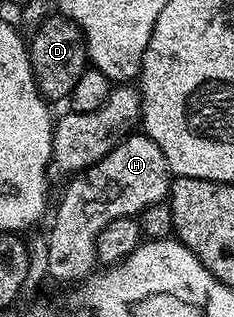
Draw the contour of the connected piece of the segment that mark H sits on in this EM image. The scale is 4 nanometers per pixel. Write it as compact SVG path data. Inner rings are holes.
M143 133L131 135L121 138L120 142L91 168L87 177L73 178L76 180L65 189L64 196L56 207L56 220L52 223L52 232L48 231L46 235L49 243L49 276L53 280L56 278L83 281L89 278L98 267L96 242L102 231L106 229L106 225L110 225L110 221L139 216L140 212L150 205L165 202L169 198L170 172L162 149L154 145L149 135Z

